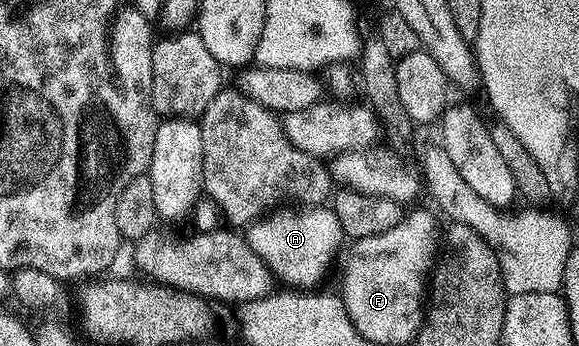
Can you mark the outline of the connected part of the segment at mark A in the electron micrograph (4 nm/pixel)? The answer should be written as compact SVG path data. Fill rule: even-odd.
M326 206L306 207L279 207L270 214L266 214L258 221L254 221L245 233L248 245L265 263L267 263L274 276L281 282L285 281L286 286L295 289L313 289L323 277L325 269L336 255L341 241L345 236L338 216L332 208Z

